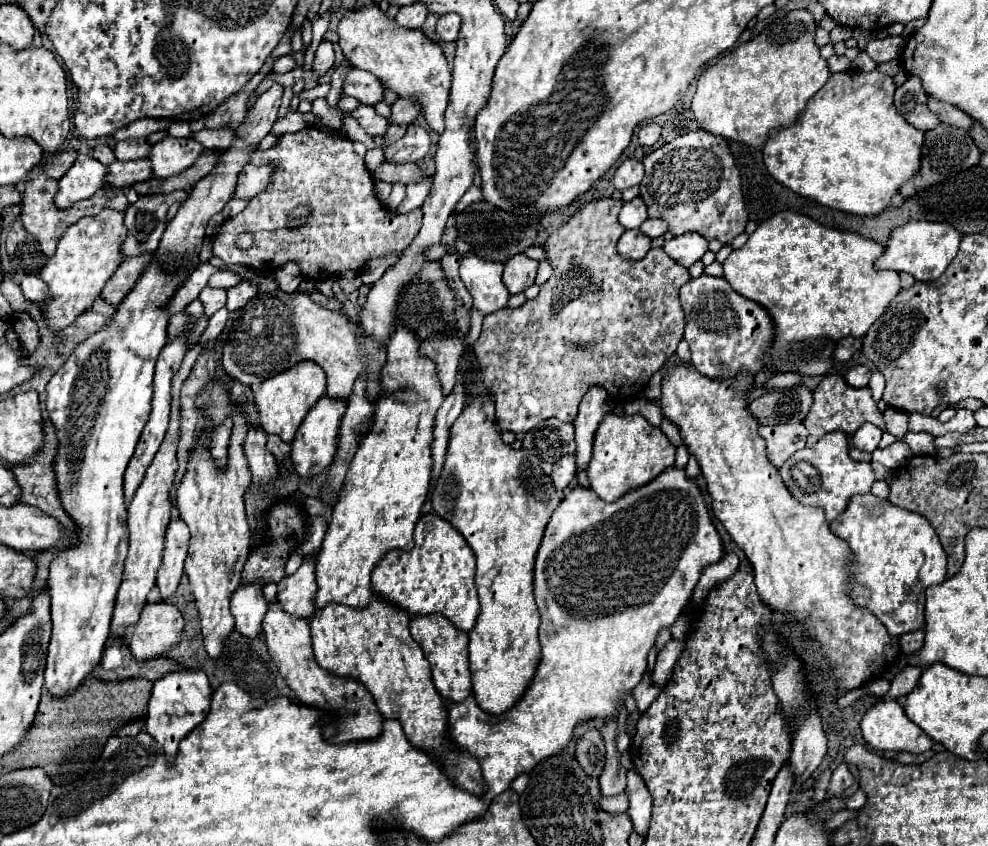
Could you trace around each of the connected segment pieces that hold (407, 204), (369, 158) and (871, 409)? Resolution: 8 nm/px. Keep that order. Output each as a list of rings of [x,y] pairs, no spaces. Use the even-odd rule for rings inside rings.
[[[427,179],[418,183],[407,184],[406,197],[394,213],[404,214],[412,211],[412,209],[420,208],[430,192],[432,183],[433,179]]]
[[[378,145],[378,147],[374,147],[372,151],[368,151],[366,157],[364,157],[364,161],[366,161],[366,167],[368,167],[370,171],[374,171],[374,169],[384,161],[384,151],[382,151],[382,147]]]
[[[836,373],[824,375],[820,385],[812,393],[812,399],[814,399],[812,407],[802,421],[804,427],[808,429],[808,443],[806,443],[808,447],[812,447],[822,435],[832,433],[832,431],[844,431],[852,435],[864,423],[874,423],[876,427],[884,429],[884,419],[876,407],[876,401],[872,399],[870,387],[862,387],[862,389],[850,387],[842,375],[836,375]]]

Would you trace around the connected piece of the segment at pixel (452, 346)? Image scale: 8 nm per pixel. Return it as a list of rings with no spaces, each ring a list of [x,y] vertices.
[[[458,335],[432,337],[424,343],[420,343],[420,347],[418,347],[420,355],[424,355],[436,363],[436,373],[438,373],[444,397],[452,391],[456,384],[456,373],[462,347],[464,347],[464,343]]]

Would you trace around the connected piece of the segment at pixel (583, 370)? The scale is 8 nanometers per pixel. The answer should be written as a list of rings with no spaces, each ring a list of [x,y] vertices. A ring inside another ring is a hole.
[[[598,199],[598,201],[592,201],[588,203],[586,207],[582,207],[580,211],[576,211],[576,215],[564,223],[562,227],[558,227],[544,243],[544,249],[546,249],[546,261],[552,265],[554,273],[552,277],[540,285],[540,293],[534,301],[526,301],[522,307],[518,309],[500,309],[492,315],[486,315],[484,317],[484,325],[482,325],[482,335],[480,339],[472,345],[480,365],[482,365],[482,373],[484,373],[484,381],[490,383],[490,389],[496,397],[496,419],[498,419],[498,425],[502,431],[512,431],[512,433],[528,433],[530,429],[534,429],[540,421],[544,419],[550,419],[550,417],[556,417],[560,421],[574,421],[576,419],[576,413],[578,413],[578,405],[584,397],[584,393],[590,389],[590,387],[602,387],[608,391],[608,395],[612,399],[634,399],[650,381],[650,377],[662,369],[664,361],[676,353],[676,347],[682,339],[682,333],[684,333],[684,311],[680,307],[680,301],[678,301],[678,291],[680,287],[690,279],[690,273],[686,267],[678,265],[676,261],[672,261],[662,248],[651,248],[644,259],[640,261],[630,261],[630,259],[624,259],[618,255],[618,249],[616,249],[616,243],[620,239],[620,235],[624,233],[624,227],[618,223],[618,213],[620,213],[620,207],[622,207],[622,201],[616,201],[616,199]],[[580,279],[588,279],[590,283],[590,291],[586,293],[578,293],[578,283]]]

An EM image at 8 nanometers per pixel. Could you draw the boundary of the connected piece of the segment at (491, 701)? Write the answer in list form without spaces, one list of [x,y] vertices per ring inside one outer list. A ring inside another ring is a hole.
[[[476,397],[474,405],[466,407],[462,415],[450,429],[450,443],[446,453],[446,463],[442,475],[436,483],[432,495],[434,511],[452,523],[472,547],[478,567],[476,567],[476,587],[480,599],[480,615],[476,619],[474,629],[470,631],[468,641],[468,661],[472,671],[474,699],[480,703],[488,715],[506,713],[516,701],[526,693],[536,667],[540,663],[540,643],[538,643],[538,625],[540,613],[536,609],[532,581],[534,581],[534,561],[536,549],[540,547],[544,529],[560,505],[562,495],[552,487],[548,475],[544,475],[540,459],[526,449],[514,451],[510,445],[502,443],[500,433],[494,425],[494,405],[488,399]],[[518,489],[532,489],[532,493],[548,493],[548,495],[524,495]]]

